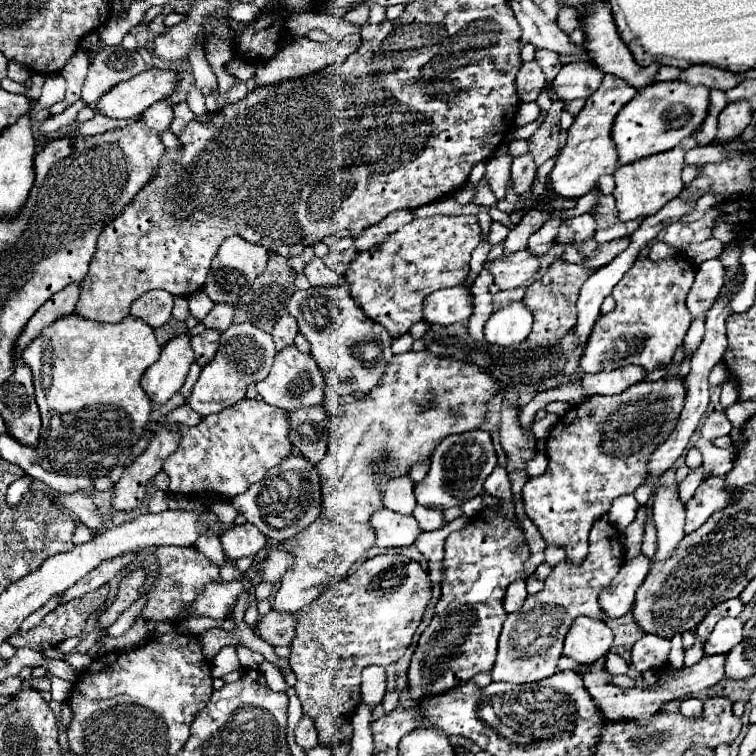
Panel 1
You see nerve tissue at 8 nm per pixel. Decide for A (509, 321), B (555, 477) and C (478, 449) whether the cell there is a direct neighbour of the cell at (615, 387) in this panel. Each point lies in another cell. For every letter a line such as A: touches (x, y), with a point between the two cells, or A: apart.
A: apart
B: touches (618, 392)
C: apart

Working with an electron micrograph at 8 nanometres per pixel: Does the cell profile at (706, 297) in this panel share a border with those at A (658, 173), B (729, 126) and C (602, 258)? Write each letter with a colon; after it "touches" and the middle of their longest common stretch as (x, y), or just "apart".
A: apart
B: apart
C: apart

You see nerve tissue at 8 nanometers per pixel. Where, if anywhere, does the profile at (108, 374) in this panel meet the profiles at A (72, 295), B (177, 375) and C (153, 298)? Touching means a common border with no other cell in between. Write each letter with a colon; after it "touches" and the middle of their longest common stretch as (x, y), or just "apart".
A: touches (42, 331)
B: touches (143, 375)
C: touches (142, 319)

